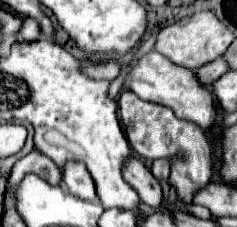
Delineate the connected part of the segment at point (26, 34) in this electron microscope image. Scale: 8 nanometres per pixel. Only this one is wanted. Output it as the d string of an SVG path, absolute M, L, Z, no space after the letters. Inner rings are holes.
M24 18L24 26L18 34L18 40L38 40L40 38L40 24L36 18Z

